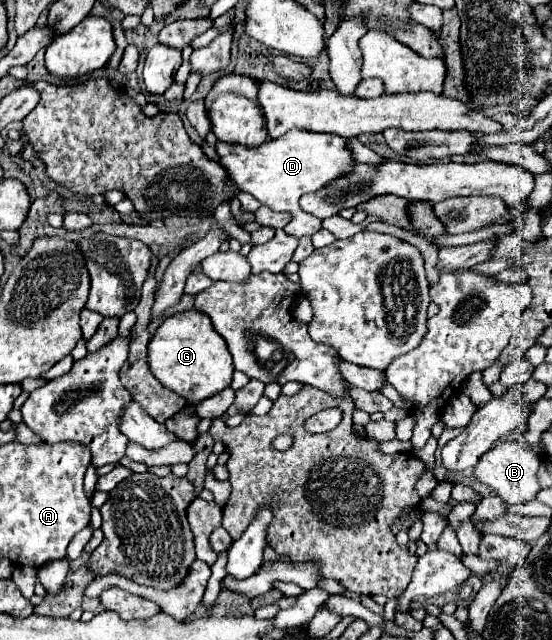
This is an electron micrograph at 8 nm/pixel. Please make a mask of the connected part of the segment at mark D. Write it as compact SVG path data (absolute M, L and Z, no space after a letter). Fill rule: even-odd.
M289 131L283 137L269 139L253 149L217 141L217 153L239 191L251 193L261 205L267 205L273 211L289 211L293 215L305 193L315 193L323 189L325 183L349 175L351 169L355 169L355 157L347 147L347 139L329 133Z

